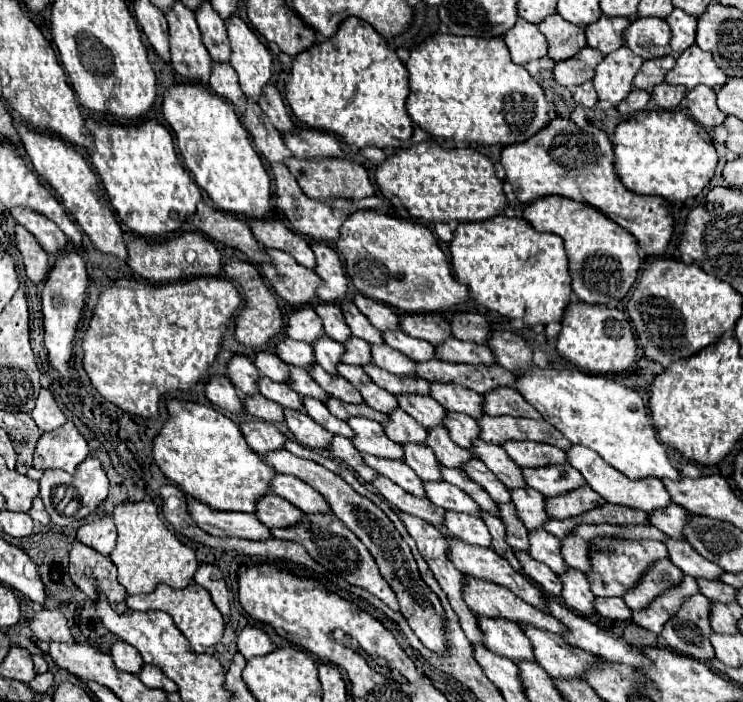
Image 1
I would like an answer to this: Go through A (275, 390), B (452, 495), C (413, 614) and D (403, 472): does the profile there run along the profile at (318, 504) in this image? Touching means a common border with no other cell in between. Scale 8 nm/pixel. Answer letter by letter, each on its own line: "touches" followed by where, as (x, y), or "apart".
A: apart
B: apart
C: touches (309, 485)
D: apart

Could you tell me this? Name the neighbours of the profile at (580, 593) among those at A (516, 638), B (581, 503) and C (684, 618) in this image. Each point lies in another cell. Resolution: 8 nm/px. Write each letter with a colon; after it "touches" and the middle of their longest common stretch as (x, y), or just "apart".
A: apart
B: apart
C: apart

